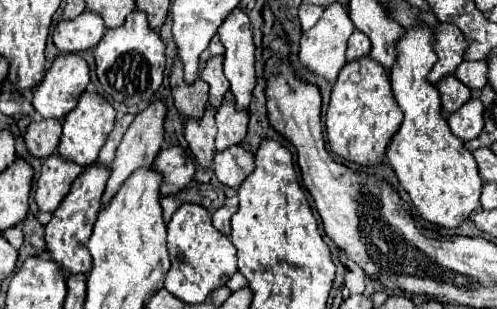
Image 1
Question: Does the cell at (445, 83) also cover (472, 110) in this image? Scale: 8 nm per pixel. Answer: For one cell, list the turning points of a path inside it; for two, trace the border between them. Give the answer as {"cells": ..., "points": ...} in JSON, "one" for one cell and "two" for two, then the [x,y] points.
{"cells":"two","points":[[447,118],[454,111],[458,111],[475,94]]}

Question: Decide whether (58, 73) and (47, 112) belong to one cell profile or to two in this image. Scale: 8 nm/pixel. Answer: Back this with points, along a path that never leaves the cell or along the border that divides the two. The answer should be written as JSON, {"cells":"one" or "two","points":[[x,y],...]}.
{"cells":"one","points":[[40,106]]}

